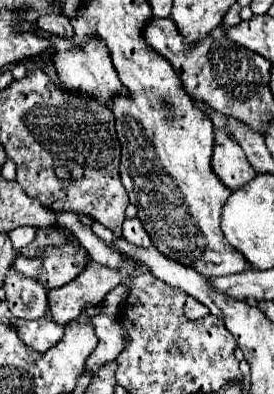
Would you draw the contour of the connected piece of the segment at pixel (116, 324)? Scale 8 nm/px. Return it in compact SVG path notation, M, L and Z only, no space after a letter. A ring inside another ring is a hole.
M96 315L90 319L90 323L96 329L98 347L94 349L90 359L86 361L86 371L94 373L104 363L114 361L122 353L122 349L126 347L126 335L122 331L122 323L116 317Z

